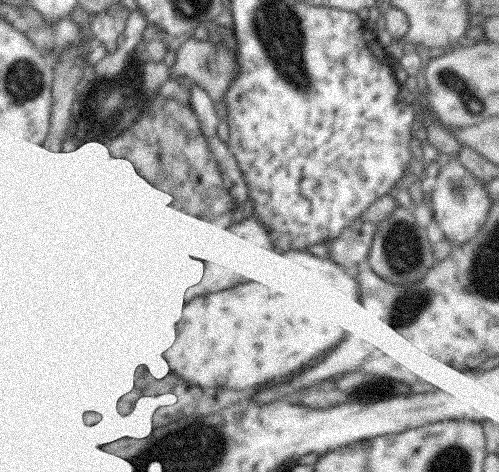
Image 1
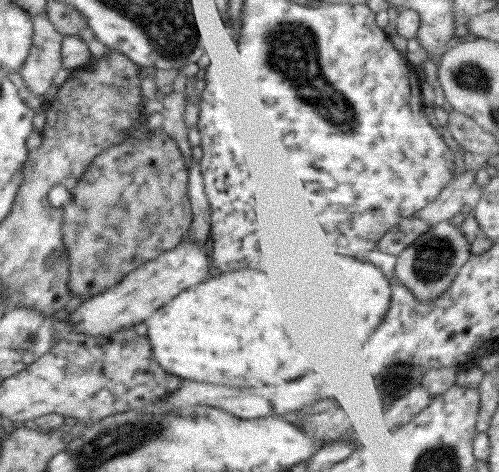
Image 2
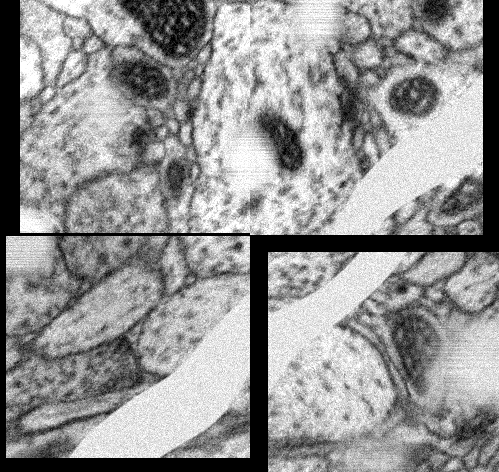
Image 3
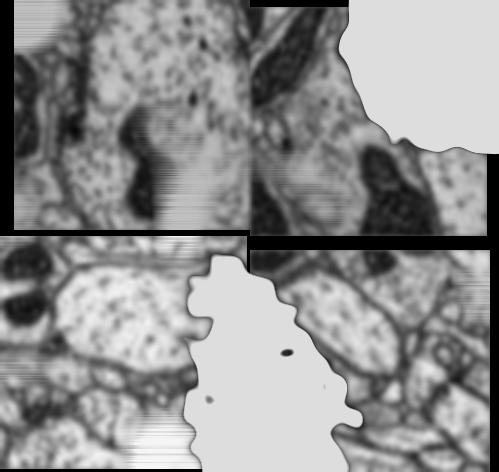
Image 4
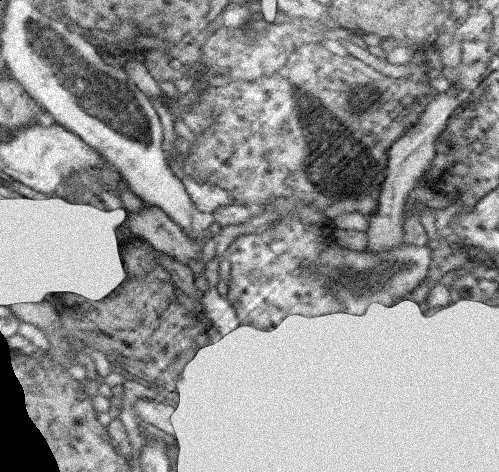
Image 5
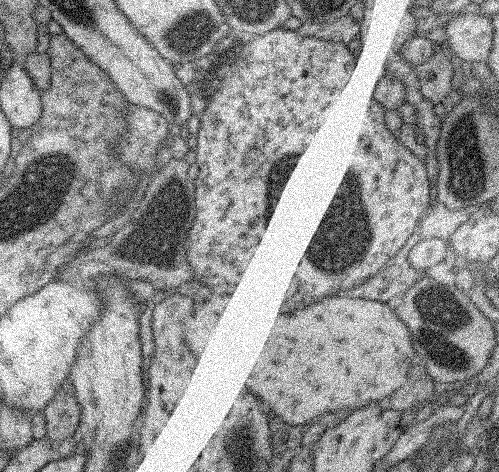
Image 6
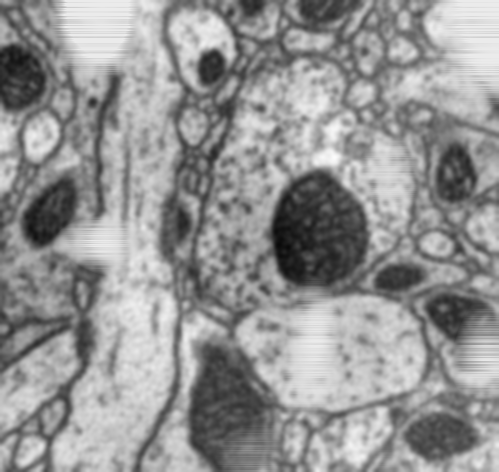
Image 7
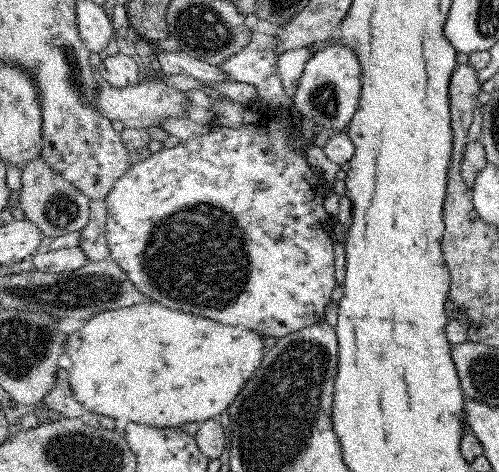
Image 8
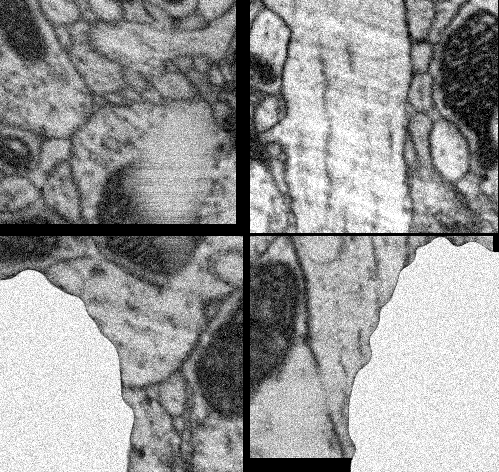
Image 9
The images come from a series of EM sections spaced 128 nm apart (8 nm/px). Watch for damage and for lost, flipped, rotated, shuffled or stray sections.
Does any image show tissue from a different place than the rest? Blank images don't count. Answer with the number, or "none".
5

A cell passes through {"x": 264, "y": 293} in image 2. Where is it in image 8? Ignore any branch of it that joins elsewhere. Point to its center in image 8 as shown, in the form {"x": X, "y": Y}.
{"x": 144, "y": 364}

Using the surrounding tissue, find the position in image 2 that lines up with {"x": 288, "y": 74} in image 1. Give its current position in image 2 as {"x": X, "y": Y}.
{"x": 304, "y": 84}

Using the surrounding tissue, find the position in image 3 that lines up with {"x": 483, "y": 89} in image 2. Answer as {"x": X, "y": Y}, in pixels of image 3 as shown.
{"x": 422, "y": 108}

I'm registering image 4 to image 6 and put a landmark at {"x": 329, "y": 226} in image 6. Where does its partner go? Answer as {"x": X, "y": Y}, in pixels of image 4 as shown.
{"x": 152, "y": 206}

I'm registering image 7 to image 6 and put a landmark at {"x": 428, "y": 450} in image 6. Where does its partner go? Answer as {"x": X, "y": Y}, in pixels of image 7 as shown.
{"x": 420, "y": 449}

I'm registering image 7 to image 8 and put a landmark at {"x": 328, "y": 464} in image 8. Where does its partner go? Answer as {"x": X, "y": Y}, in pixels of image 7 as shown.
{"x": 177, "y": 445}

